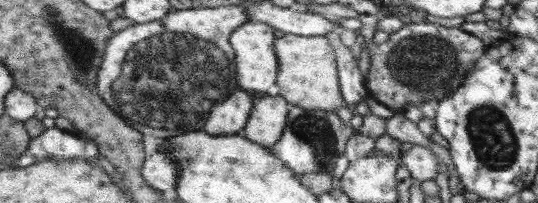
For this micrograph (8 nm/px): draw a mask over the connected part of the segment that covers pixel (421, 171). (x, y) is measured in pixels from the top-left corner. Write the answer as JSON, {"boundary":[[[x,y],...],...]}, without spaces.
{"boundary":[[[414,145],[411,150],[400,152],[399,164],[405,166],[417,182],[434,180],[438,175],[435,154],[423,146]]]}

